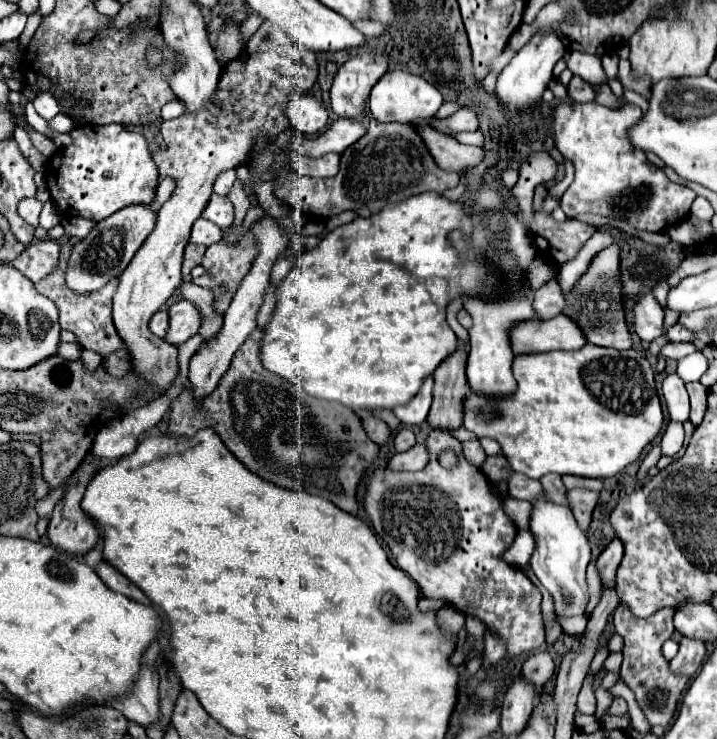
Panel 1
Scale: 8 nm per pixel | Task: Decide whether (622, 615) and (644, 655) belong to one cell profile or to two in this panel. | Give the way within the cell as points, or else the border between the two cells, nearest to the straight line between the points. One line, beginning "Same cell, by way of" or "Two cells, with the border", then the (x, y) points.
Same cell, by way of (638, 635)

